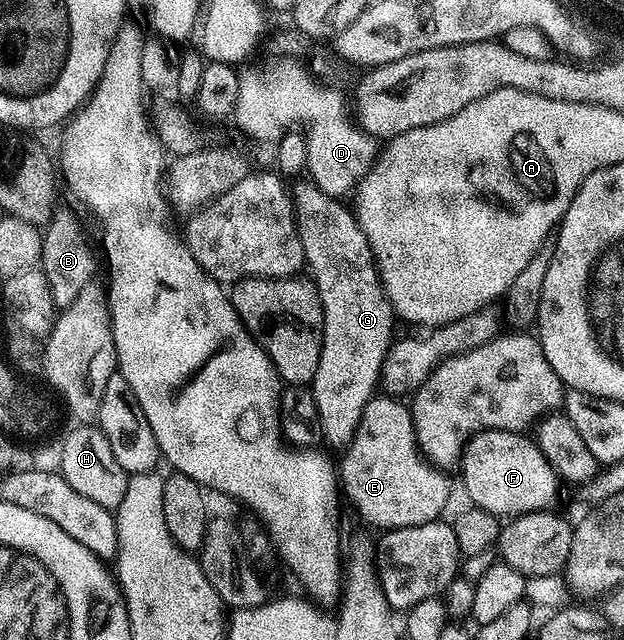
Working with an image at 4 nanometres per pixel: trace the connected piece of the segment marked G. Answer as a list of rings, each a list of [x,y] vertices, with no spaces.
[[[305,180],[291,186],[291,201],[294,204],[294,220],[300,235],[301,249],[304,251],[307,268],[312,271],[310,277],[317,287],[325,317],[325,323],[322,324],[320,363],[310,388],[316,399],[325,442],[345,447],[354,437],[363,409],[375,394],[381,380],[383,360],[394,342],[396,314],[383,291],[374,253],[356,216],[347,206],[345,208],[342,205],[344,203],[339,198],[328,196],[313,180]]]

